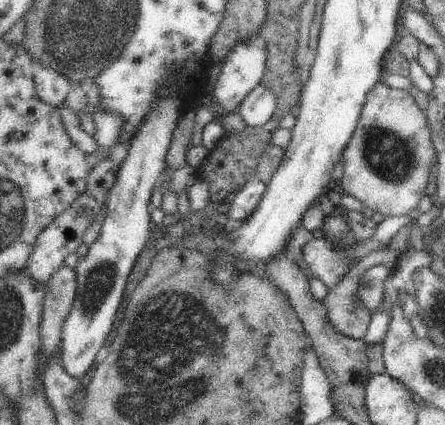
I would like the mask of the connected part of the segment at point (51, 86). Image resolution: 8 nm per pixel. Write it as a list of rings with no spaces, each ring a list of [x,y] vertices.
[[[42,69],[36,78],[37,95],[47,103],[60,107],[68,100],[73,82],[56,69]]]

